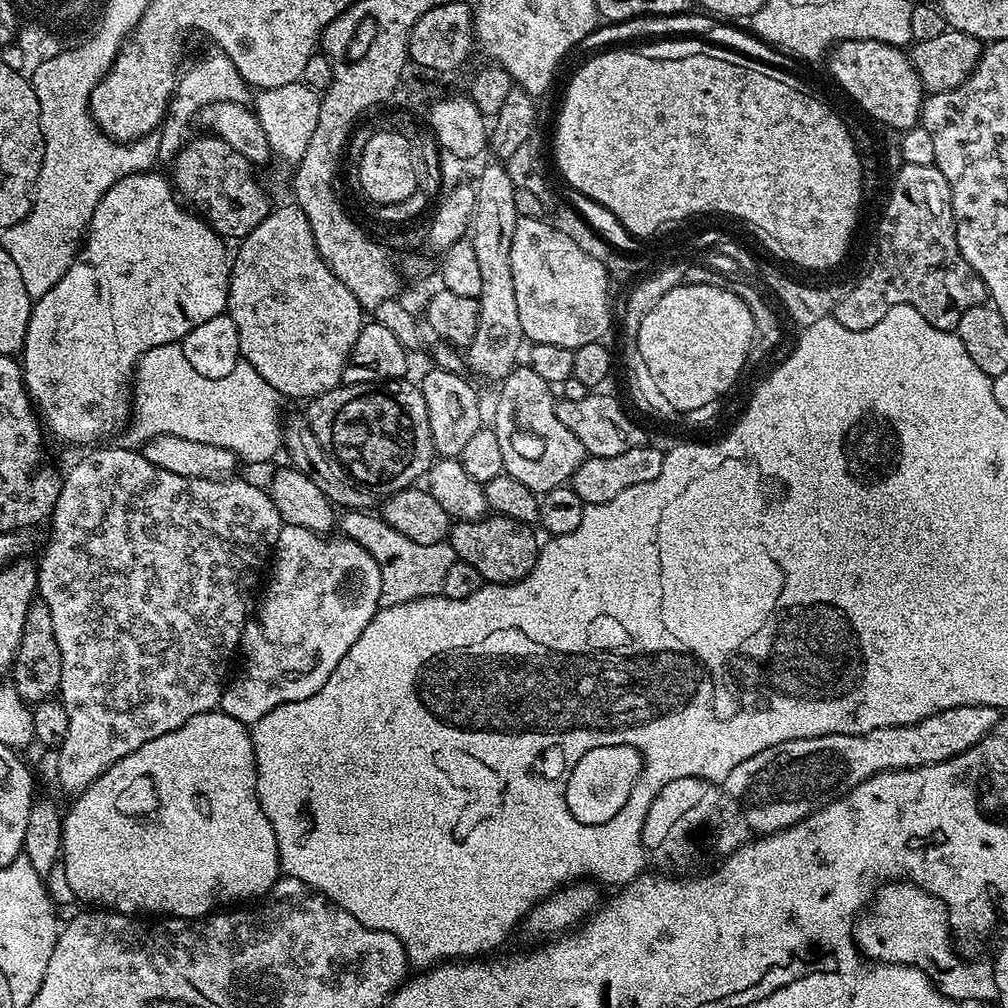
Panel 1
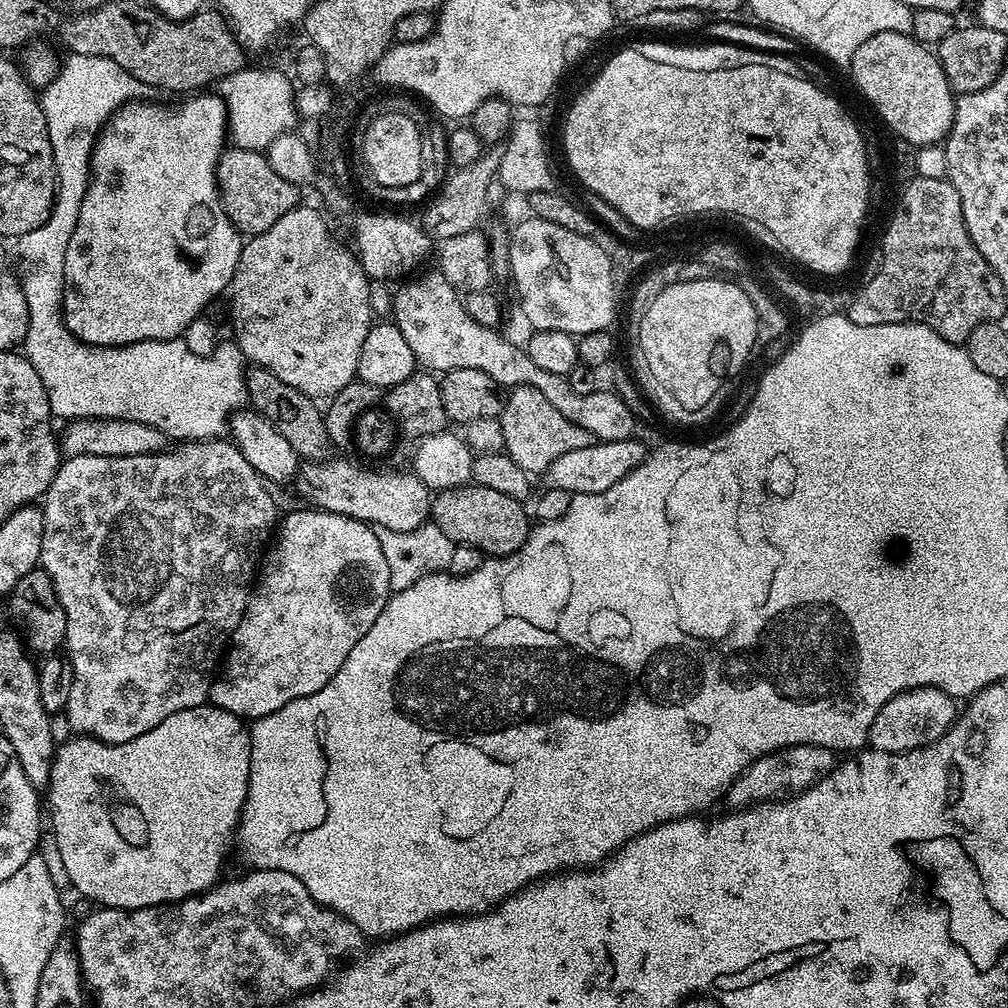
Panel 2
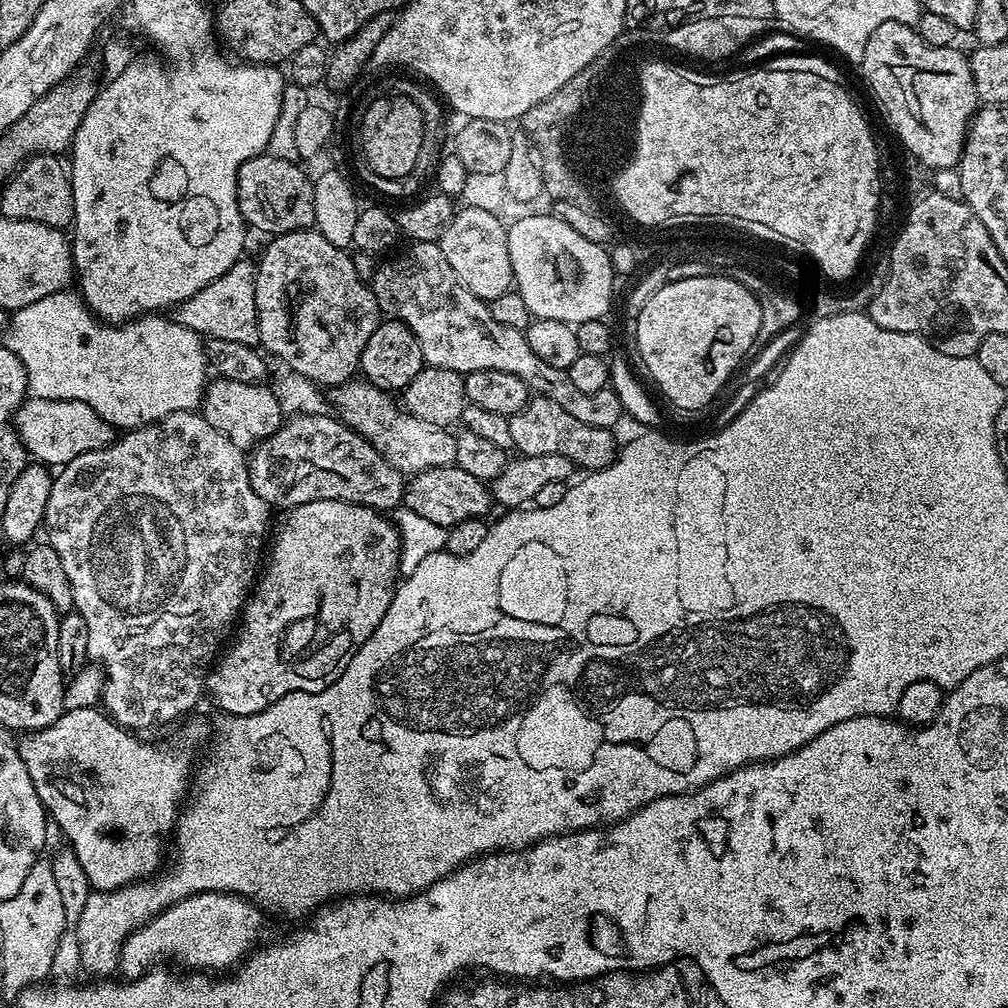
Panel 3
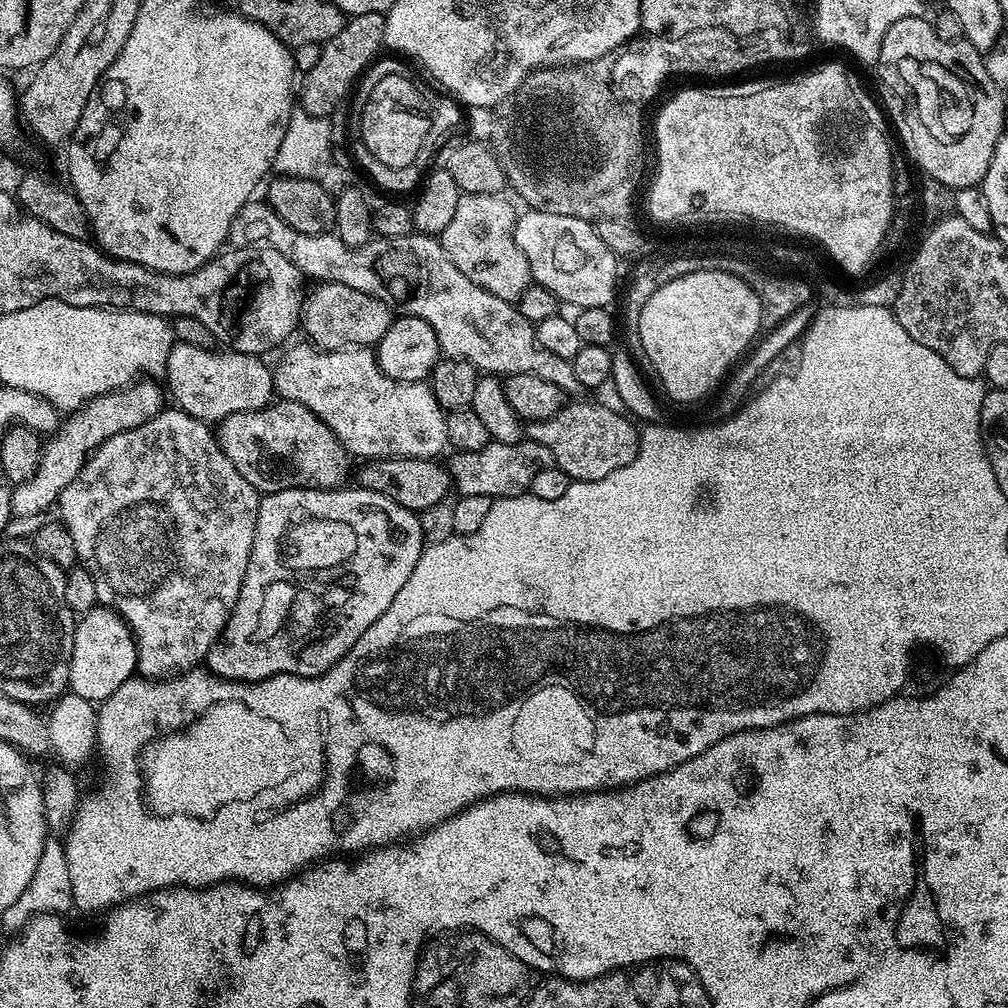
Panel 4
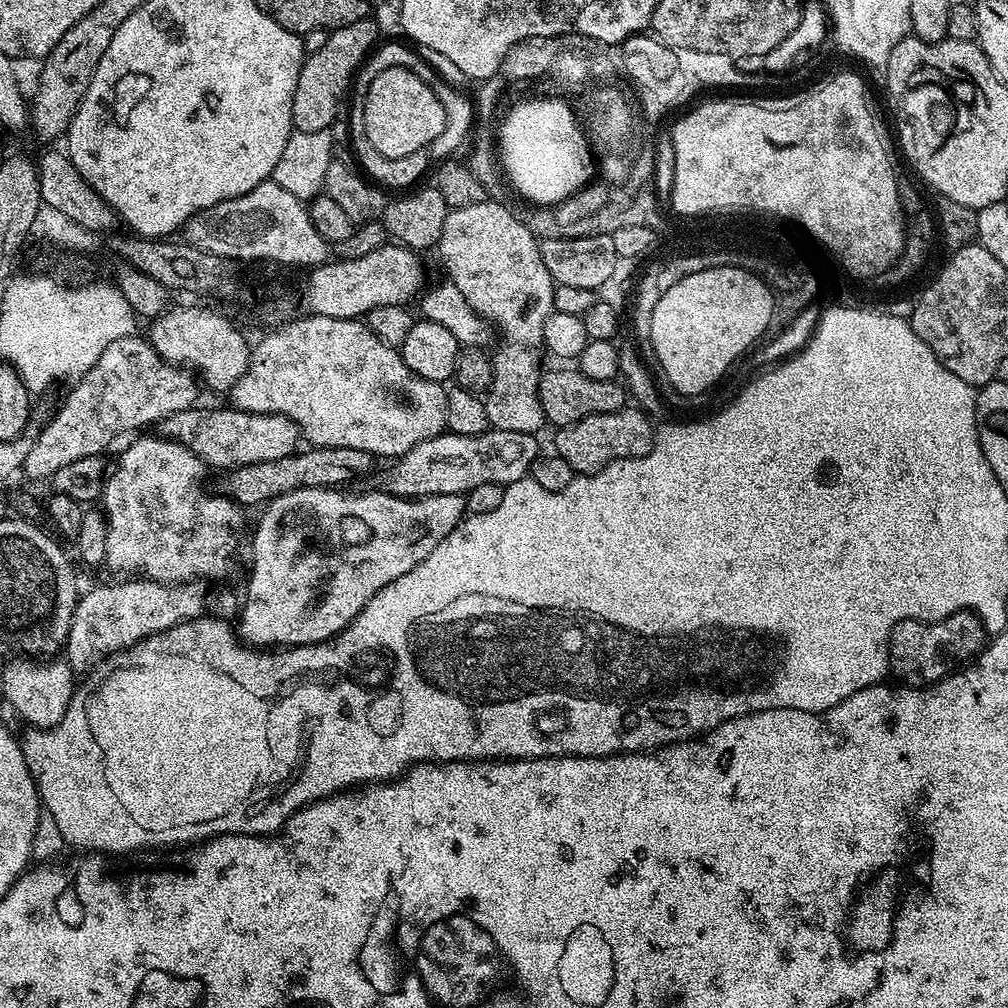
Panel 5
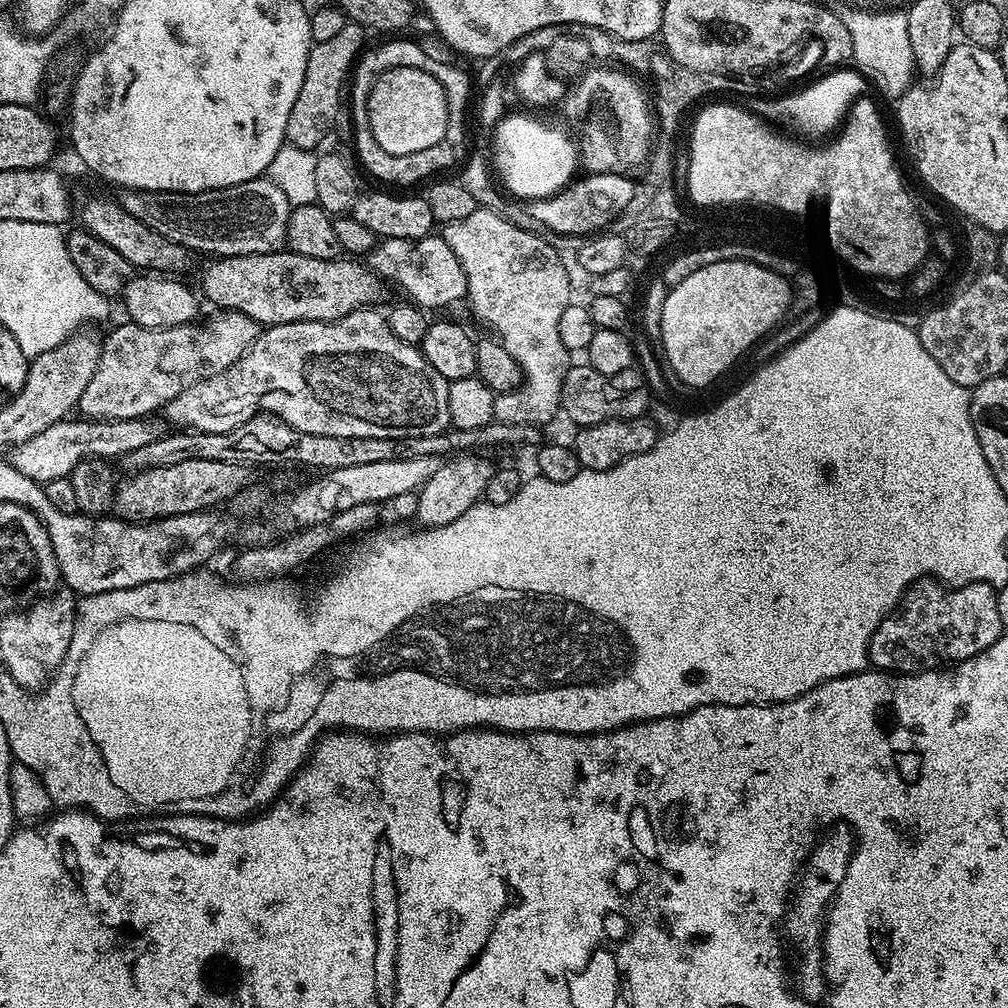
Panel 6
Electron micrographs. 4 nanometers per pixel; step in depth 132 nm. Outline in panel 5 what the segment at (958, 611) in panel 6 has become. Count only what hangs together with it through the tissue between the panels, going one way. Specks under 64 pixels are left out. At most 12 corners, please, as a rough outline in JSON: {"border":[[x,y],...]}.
{"border":[[975,612],[903,620],[888,639],[897,681],[927,686],[971,661]]}

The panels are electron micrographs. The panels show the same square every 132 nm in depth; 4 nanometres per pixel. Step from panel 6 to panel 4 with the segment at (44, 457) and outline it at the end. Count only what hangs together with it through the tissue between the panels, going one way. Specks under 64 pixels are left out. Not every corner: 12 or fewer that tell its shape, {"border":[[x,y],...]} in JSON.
{"border":[[293,400],[215,433],[261,494],[349,483],[353,457]]}

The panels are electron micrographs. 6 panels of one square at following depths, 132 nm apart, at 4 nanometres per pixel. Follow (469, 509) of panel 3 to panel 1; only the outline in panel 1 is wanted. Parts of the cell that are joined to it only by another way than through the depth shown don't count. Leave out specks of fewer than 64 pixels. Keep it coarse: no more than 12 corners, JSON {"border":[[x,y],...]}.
{"border":[[485,514],[446,541],[481,581],[519,584],[536,564],[533,529]]}

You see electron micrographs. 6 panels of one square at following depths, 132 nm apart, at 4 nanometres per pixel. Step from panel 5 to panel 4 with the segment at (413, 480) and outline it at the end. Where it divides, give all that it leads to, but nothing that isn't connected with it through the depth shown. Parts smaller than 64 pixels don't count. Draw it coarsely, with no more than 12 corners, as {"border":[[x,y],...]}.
{"border":[[492,440],[447,461],[460,496],[522,496],[546,446]]}

